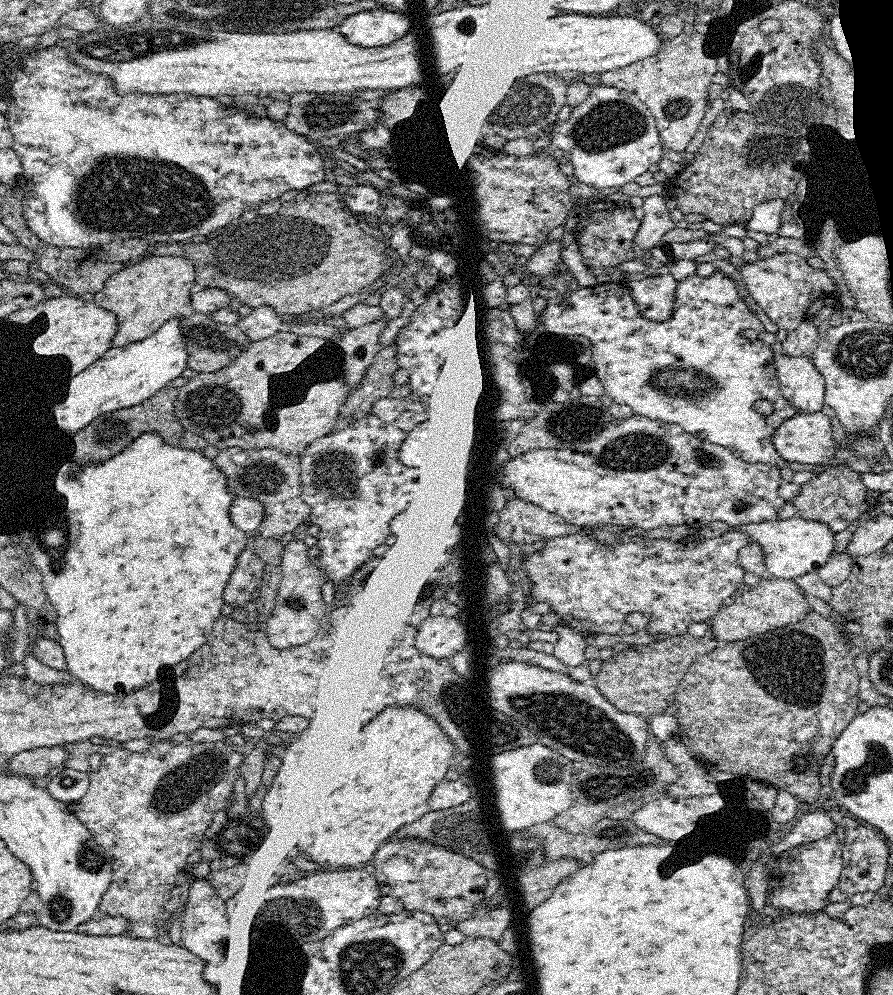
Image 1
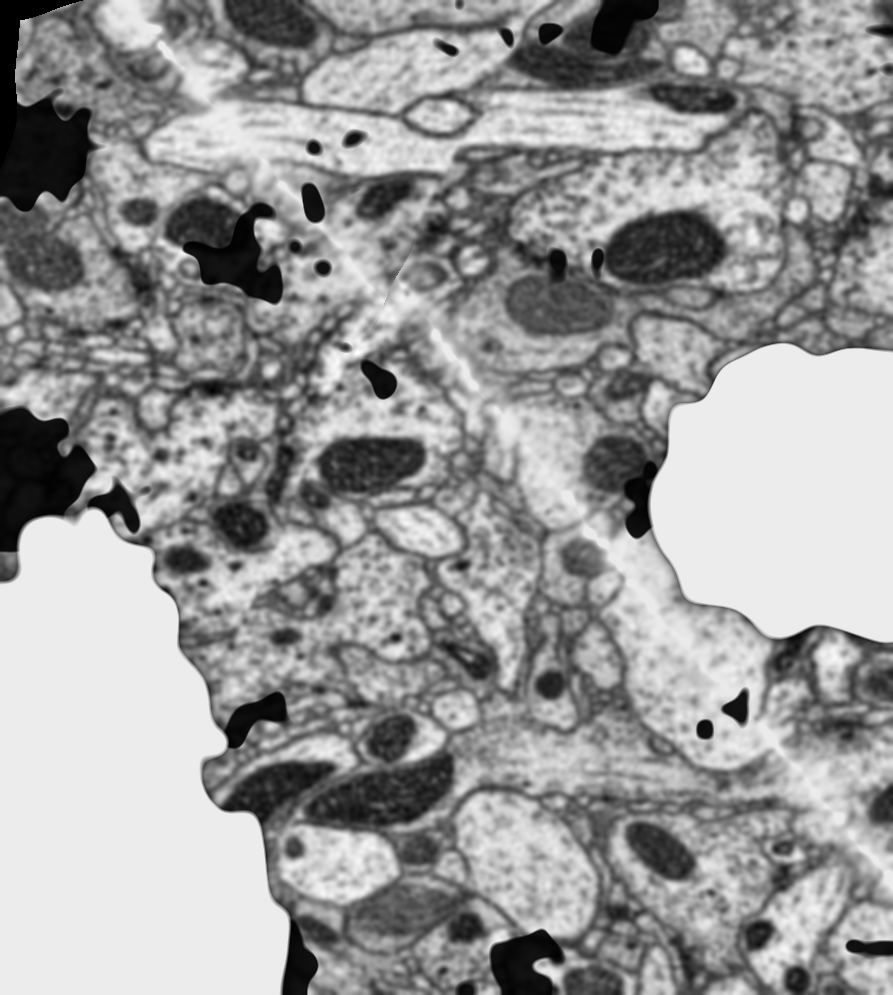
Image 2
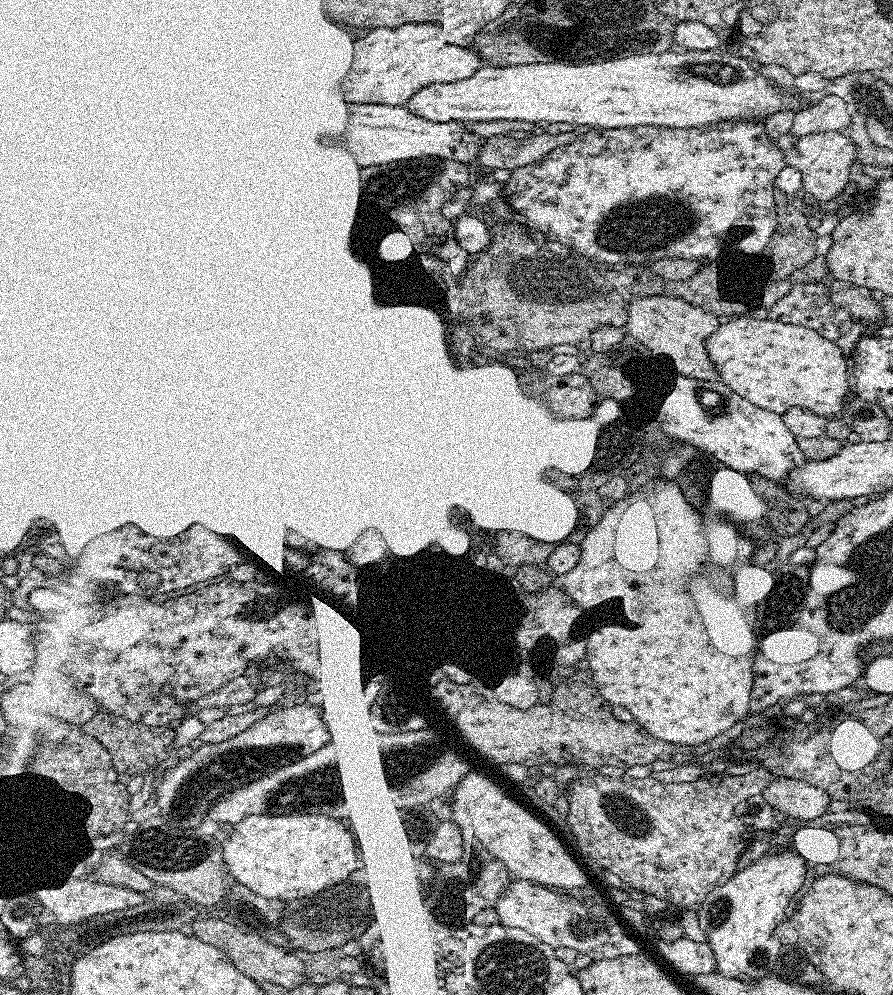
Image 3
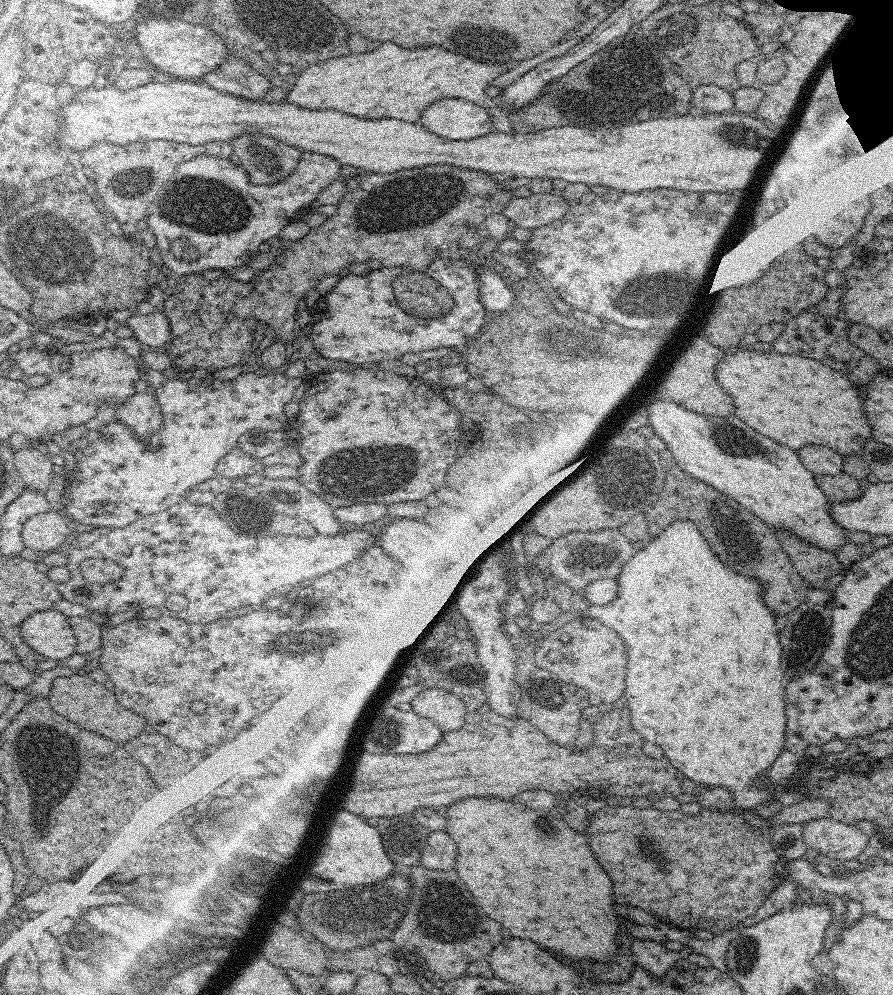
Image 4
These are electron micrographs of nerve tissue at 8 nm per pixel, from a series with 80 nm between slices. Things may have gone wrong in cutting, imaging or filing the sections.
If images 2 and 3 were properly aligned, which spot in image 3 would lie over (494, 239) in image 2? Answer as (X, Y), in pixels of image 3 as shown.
(485, 214)

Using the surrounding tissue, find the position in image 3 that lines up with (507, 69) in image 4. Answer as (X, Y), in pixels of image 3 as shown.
(494, 10)

